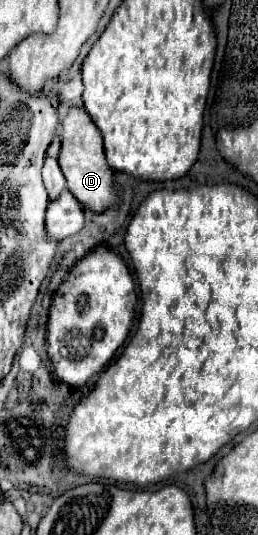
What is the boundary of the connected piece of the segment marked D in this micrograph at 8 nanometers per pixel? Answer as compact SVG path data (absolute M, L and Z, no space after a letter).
M68 108L66 116L60 122L60 154L58 164L66 178L66 188L74 194L74 198L92 212L104 212L118 200L118 192L114 188L114 172L106 164L102 134L96 124L82 108Z

